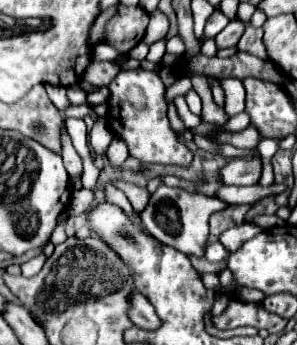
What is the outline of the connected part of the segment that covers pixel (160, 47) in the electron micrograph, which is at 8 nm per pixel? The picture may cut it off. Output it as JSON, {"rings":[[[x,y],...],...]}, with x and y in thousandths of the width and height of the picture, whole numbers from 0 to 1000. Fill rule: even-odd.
{"rings":[[[532,116],[519,128],[505,128],[505,151],[498,151],[498,174],[505,180],[545,180],[545,162],[552,162],[552,133],[559,133],[559,116]]]}

